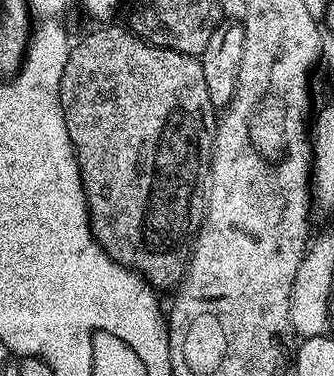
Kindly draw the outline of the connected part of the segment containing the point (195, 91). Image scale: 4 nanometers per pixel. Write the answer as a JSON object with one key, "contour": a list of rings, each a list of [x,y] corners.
{"contour":[[[98,25],[82,40],[71,46],[65,55],[66,64],[60,77],[58,96],[64,113],[64,125],[68,125],[68,137],[74,146],[78,168],[82,174],[82,184],[86,190],[86,206],[90,212],[90,231],[96,242],[108,253],[110,259],[123,263],[130,270],[138,272],[151,287],[162,289],[165,283],[177,284],[186,273],[186,263],[190,259],[192,240],[202,222],[206,209],[206,188],[210,174],[210,154],[214,152],[214,129],[216,109],[212,97],[208,97],[208,81],[204,81],[202,60],[196,55],[185,55],[170,47],[157,47],[153,41],[141,39],[133,31],[114,25]]]}

